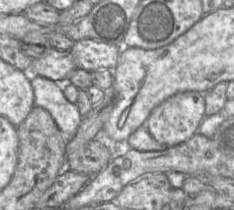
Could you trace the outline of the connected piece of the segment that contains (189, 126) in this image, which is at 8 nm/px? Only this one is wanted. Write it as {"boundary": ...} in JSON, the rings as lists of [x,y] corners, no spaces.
{"boundary":[[[183,92],[156,106],[146,121],[146,127],[157,142],[172,147],[191,138],[205,117],[204,94]]]}

